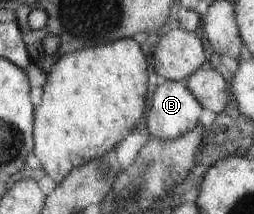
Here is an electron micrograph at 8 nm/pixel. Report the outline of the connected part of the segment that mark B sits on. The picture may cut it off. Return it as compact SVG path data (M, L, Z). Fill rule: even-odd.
M185 80L163 81L152 92L150 98L150 106L145 110L141 120L141 126L146 128L150 138L156 140L174 140L186 132L190 132L194 126L199 125L198 117L201 113L201 106L194 96L190 94L185 86Z

